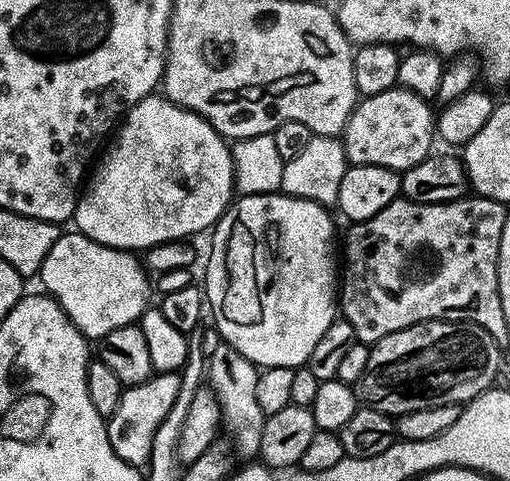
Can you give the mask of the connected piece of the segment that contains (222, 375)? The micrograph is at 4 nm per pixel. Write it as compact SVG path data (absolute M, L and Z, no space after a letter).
M226 344L220 348L217 356L209 359L209 382L218 393L219 407L223 410L226 429L231 429L232 436L239 438L233 442L233 449L240 459L258 459L263 448L265 415L255 399L260 373L260 367Z

